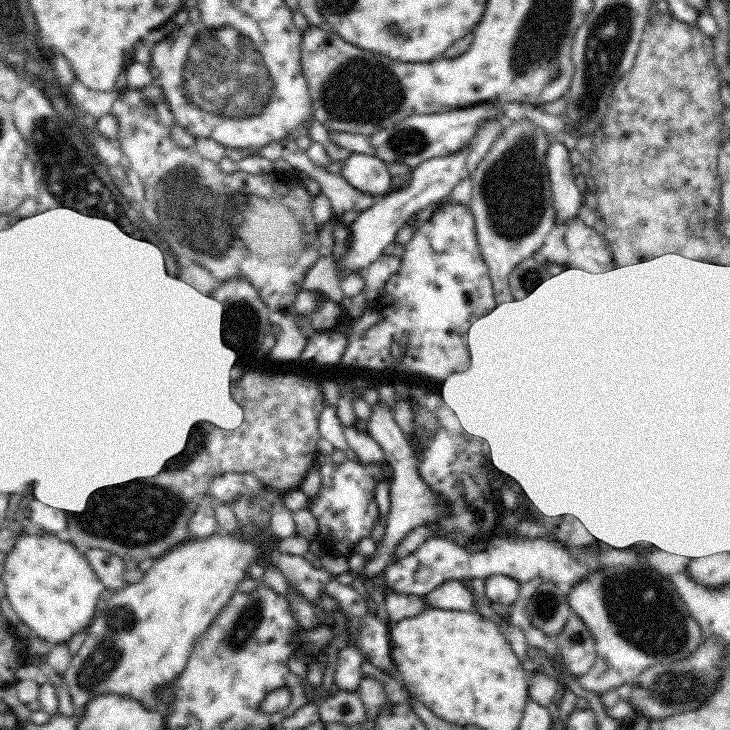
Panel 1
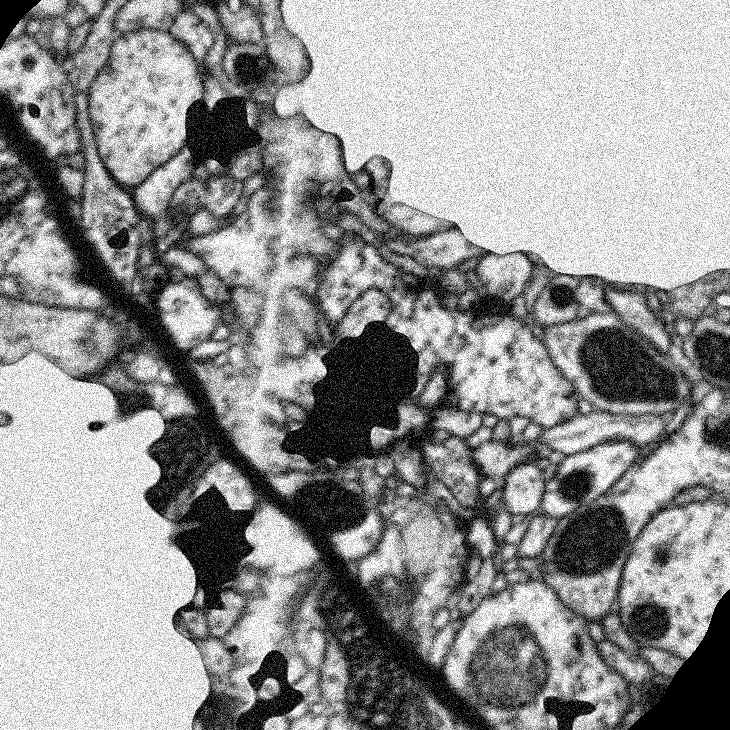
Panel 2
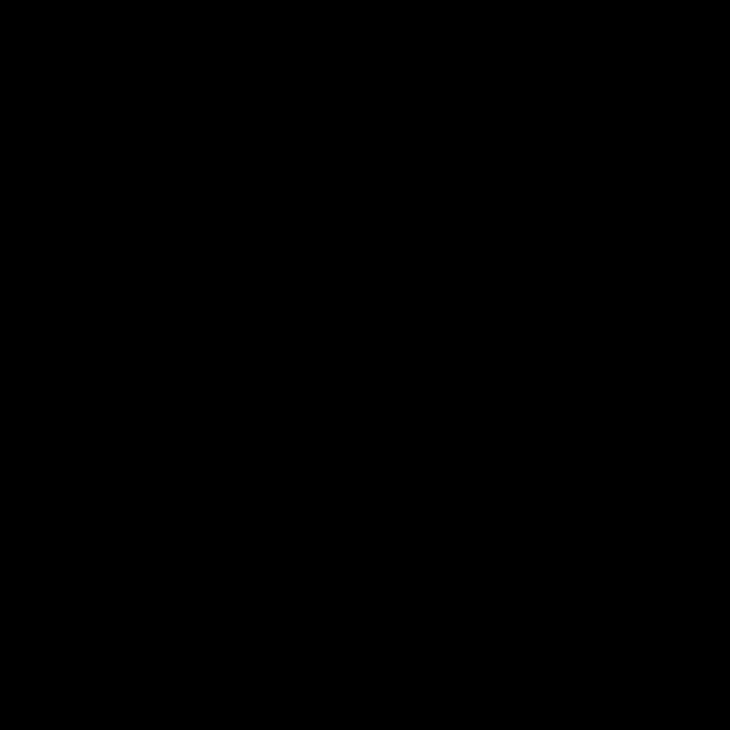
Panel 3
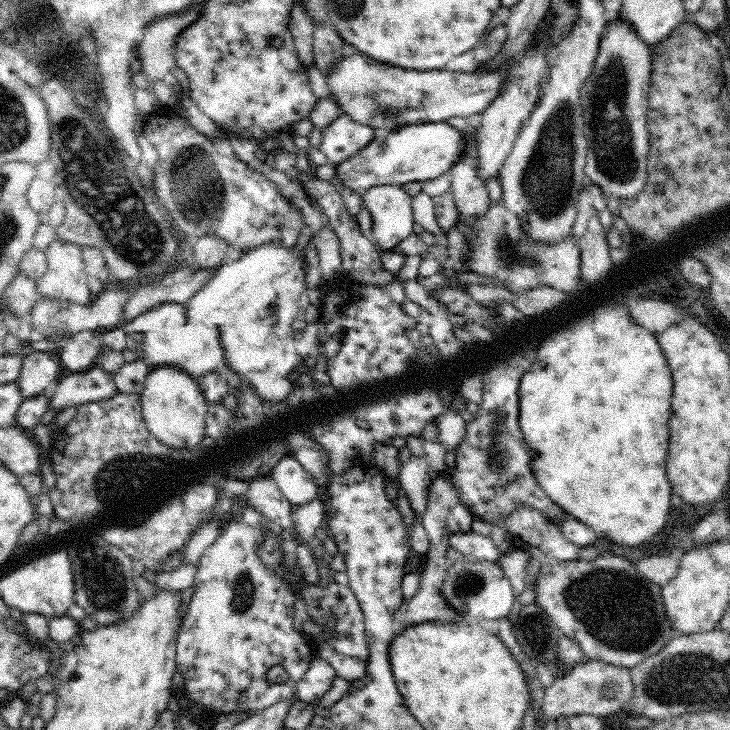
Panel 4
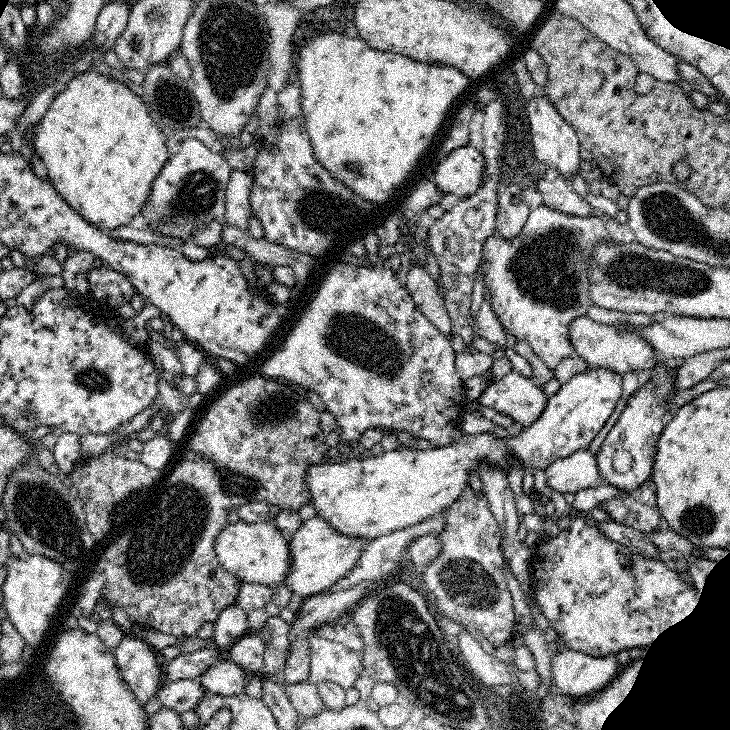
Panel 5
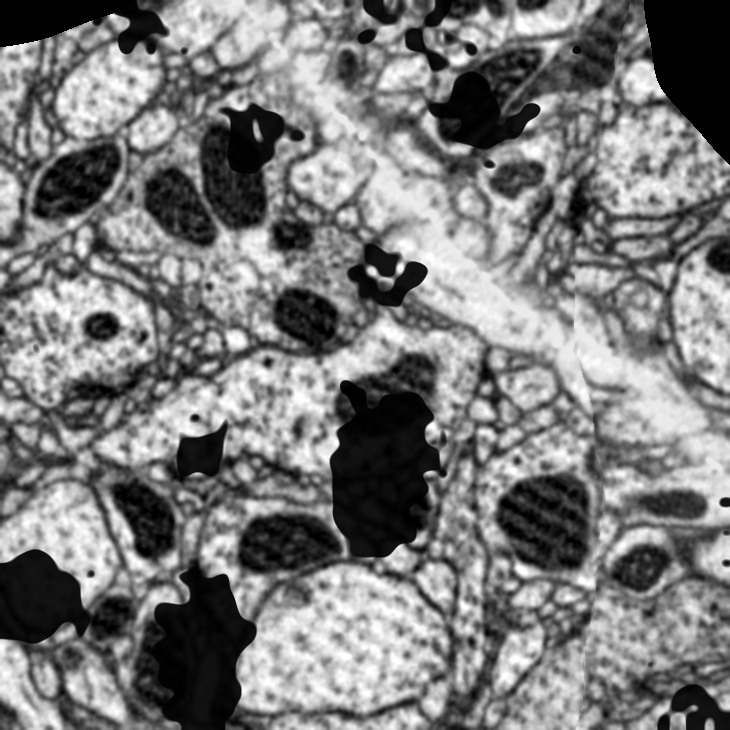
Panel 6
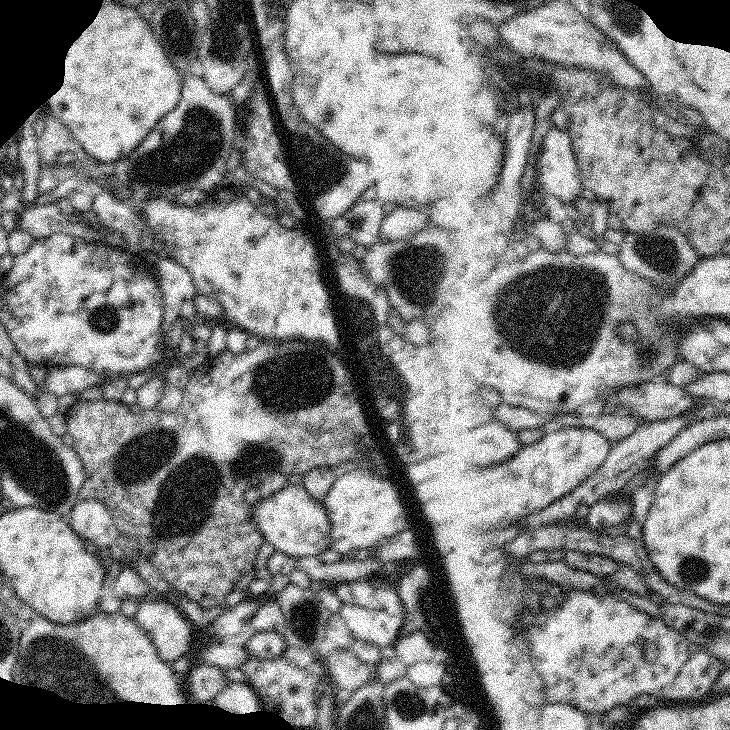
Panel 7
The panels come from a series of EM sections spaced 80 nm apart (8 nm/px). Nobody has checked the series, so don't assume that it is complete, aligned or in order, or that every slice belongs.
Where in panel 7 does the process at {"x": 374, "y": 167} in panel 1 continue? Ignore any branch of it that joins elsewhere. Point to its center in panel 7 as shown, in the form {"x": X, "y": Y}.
{"x": 489, "y": 443}

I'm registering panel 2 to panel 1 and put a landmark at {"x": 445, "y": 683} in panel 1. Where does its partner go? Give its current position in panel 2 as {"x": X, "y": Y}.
{"x": 122, "y": 115}

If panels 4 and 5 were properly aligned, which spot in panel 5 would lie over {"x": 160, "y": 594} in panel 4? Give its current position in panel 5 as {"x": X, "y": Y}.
{"x": 57, "y": 460}

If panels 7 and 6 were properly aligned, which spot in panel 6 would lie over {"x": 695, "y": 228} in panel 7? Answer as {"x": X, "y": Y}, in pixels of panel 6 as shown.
{"x": 659, "y": 605}

